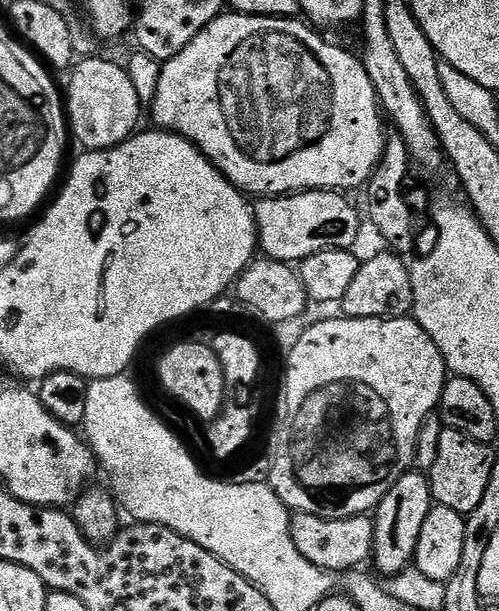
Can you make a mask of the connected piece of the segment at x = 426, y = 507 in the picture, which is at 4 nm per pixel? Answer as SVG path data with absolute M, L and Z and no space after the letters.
M420 470L409 471L397 475L374 510L370 533L370 560L388 578L404 571L413 563L420 527L422 522L426 522L426 514L430 514L434 506L427 475Z

